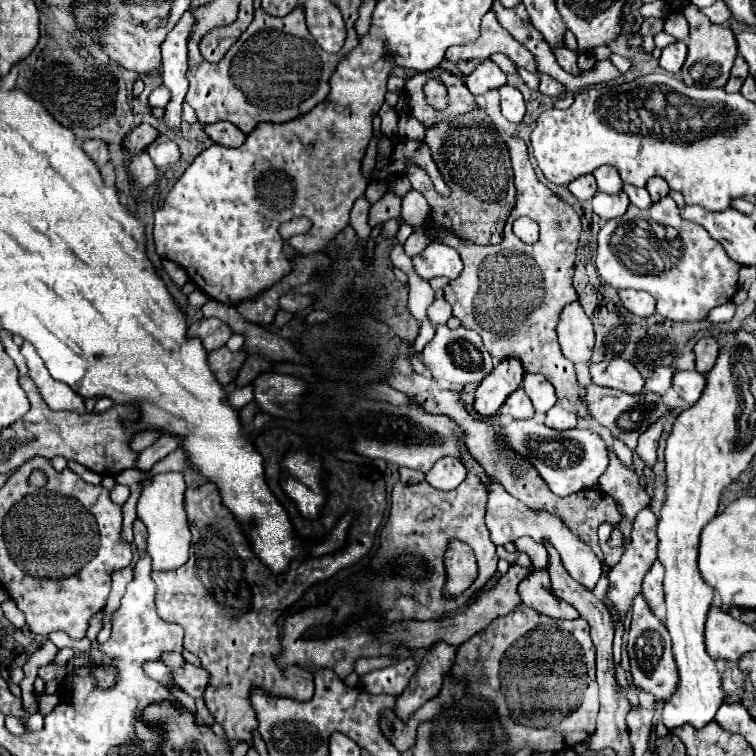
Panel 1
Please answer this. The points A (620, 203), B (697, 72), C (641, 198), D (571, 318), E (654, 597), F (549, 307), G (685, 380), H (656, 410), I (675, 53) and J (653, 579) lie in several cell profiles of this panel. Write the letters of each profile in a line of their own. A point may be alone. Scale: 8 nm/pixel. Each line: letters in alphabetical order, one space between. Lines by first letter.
A
B
C
D
E J
F
G
H
I

